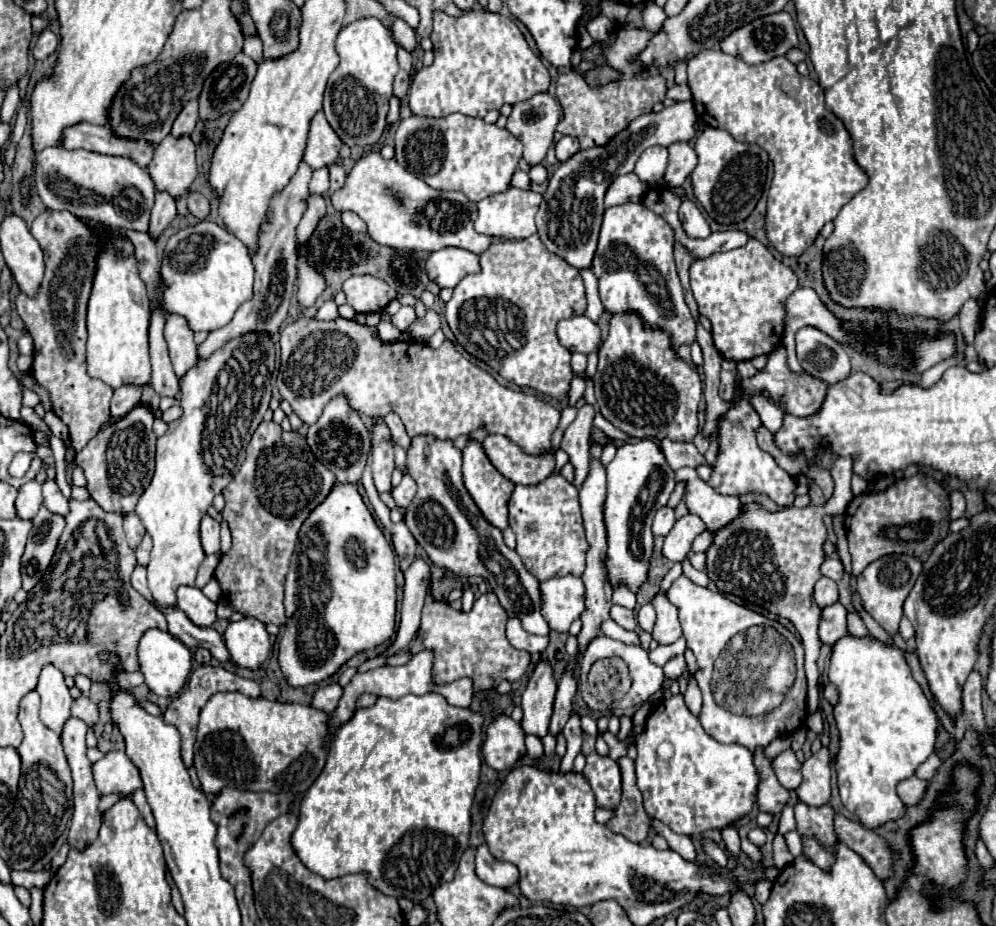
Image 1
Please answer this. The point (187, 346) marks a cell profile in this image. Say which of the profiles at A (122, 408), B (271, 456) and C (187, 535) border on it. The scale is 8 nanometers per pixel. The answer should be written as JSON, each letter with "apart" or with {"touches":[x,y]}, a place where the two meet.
{"A":"apart","B":"apart","C":{"touches":[190,368]}}

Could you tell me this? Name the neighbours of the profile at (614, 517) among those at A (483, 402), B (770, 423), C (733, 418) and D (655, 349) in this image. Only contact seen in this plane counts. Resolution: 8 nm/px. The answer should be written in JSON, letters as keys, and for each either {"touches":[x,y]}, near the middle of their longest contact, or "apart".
{"A":"apart","B":"apart","C":"apart","D":{"touches":[644,438]}}

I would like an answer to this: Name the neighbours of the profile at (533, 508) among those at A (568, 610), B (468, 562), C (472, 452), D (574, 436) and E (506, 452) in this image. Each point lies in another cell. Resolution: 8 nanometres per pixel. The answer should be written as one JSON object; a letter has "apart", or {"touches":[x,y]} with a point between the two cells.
{"A":{"touches":[561,576]},"B":{"touches":[526,567]},"C":{"touches":[507,505]},"D":{"touches":[575,486]},"E":{"touches":[534,483]}}

